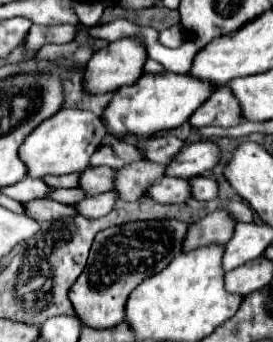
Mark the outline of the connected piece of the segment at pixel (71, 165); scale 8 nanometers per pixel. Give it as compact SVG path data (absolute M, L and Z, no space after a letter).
M61 109L35 129L19 149L21 159L27 165L27 175L41 179L43 175L81 173L89 165L89 157L103 143L107 129L103 121L85 109Z

